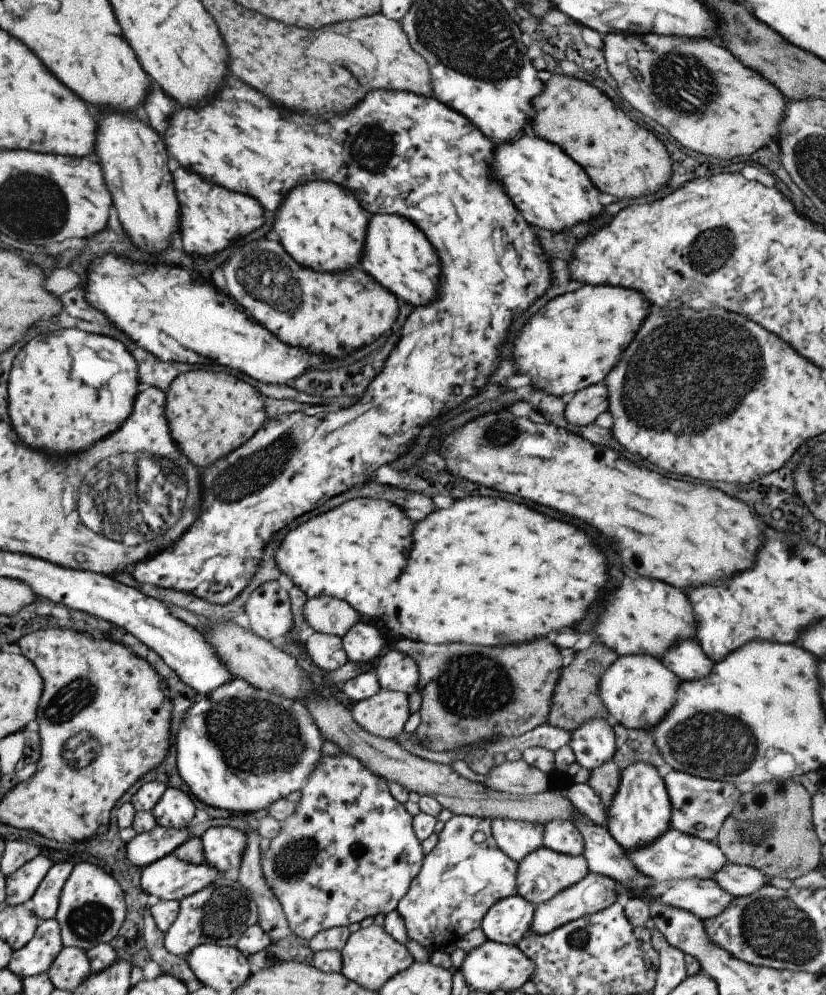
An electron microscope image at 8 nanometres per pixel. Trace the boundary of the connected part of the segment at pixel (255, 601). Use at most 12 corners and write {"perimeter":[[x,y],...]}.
{"perimeter":[[276,580],[254,588],[243,610],[263,640],[293,628],[288,592]]}

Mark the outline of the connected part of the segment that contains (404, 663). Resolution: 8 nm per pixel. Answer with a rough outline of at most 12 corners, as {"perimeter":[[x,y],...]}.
{"perimeter":[[394,650],[372,669],[381,689],[416,690],[417,664]]}

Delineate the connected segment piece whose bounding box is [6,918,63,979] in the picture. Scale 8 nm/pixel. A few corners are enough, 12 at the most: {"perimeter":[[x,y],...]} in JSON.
{"perimeter":[[39,920],[6,969],[21,979],[46,973],[62,948],[57,921]]}

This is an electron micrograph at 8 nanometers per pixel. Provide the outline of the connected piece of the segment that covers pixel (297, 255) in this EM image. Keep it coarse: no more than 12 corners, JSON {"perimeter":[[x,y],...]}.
{"perimeter":[[334,182],[293,186],[273,230],[303,268],[359,267],[367,216]]}

